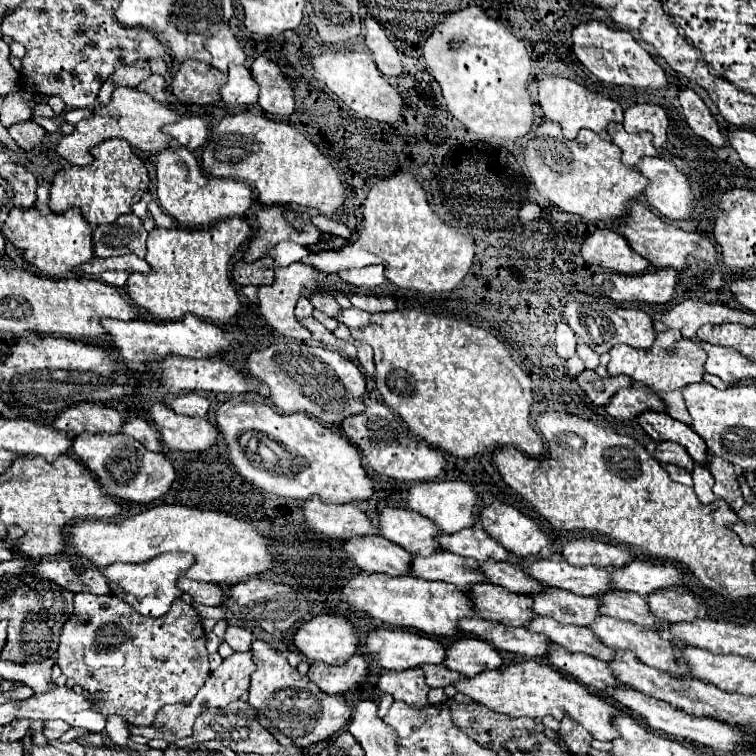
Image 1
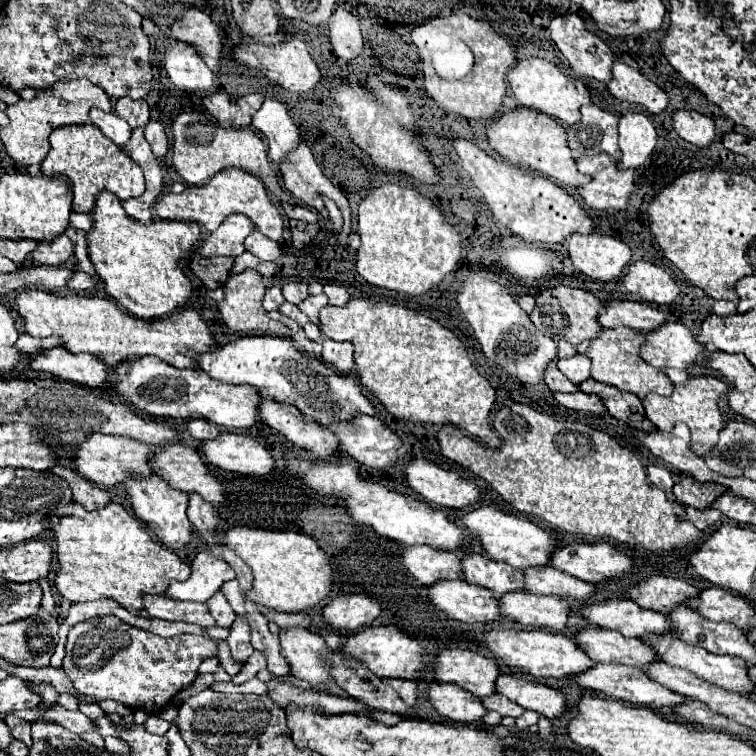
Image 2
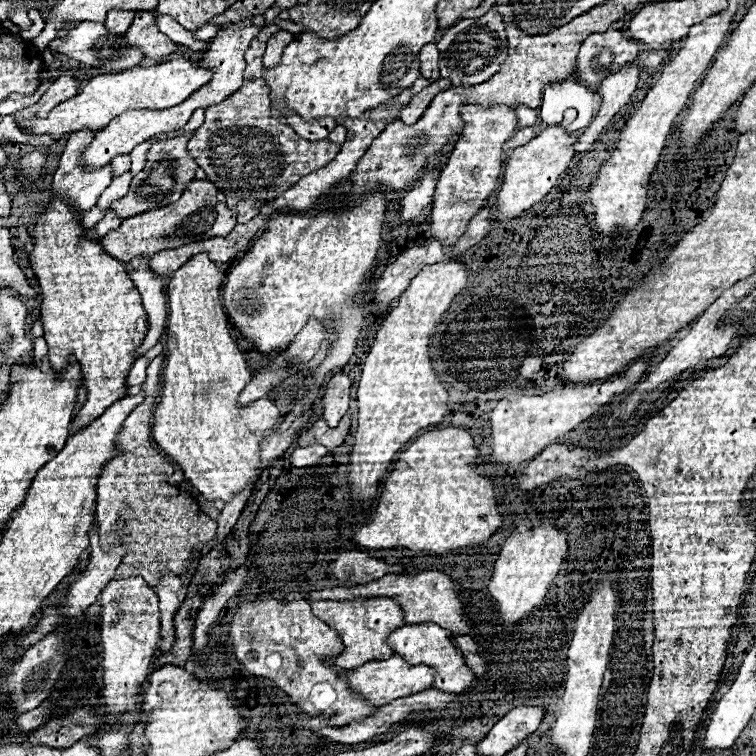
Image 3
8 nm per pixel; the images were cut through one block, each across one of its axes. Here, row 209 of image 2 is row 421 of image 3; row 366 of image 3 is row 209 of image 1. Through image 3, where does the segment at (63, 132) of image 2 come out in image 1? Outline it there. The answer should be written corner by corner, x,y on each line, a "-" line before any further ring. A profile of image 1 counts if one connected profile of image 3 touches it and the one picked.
110,138
92,150
94,162
90,166
70,166
56,172
50,188
50,210
64,212
72,206
82,210
82,216
90,226
110,224
120,214
130,214
132,204
140,200
140,196
148,190
148,172
144,162
132,152
130,144
120,138

